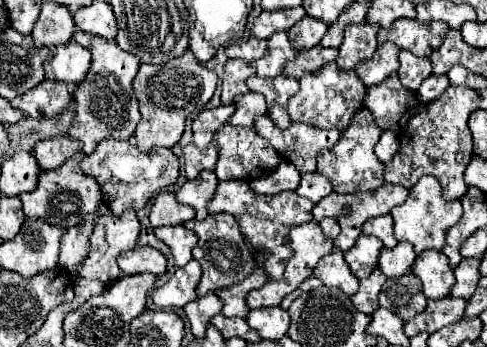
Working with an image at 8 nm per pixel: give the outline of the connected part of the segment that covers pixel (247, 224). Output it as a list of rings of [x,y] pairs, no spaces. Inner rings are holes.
[[[226,180],[226,182],[218,182],[216,192],[206,208],[210,214],[216,214],[216,212],[232,214],[238,220],[246,240],[254,246],[254,250],[260,248],[270,252],[268,260],[264,262],[264,268],[268,268],[268,278],[280,278],[284,272],[284,264],[288,262],[288,256],[292,254],[292,248],[286,248],[286,236],[294,226],[312,220],[314,202],[298,196],[292,190],[280,192],[276,196],[262,196],[252,192],[248,182],[244,180]]]

